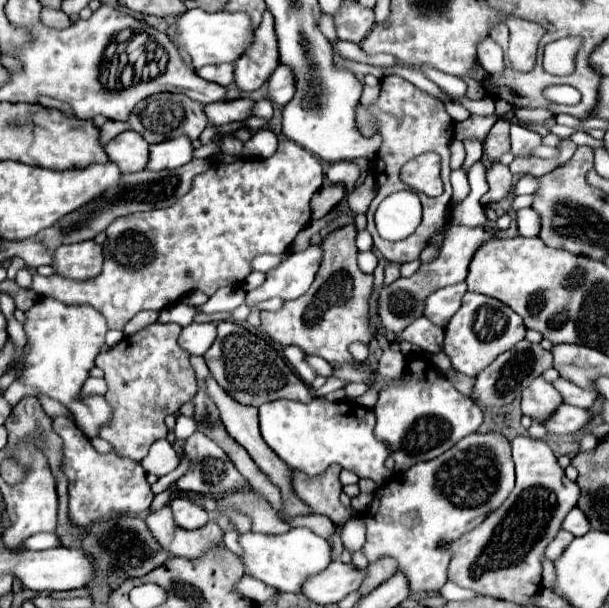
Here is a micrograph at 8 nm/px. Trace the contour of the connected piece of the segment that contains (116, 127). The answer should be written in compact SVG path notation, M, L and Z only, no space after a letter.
M107 120L107 122L103 124L103 128L101 128L101 142L107 144L107 142L111 142L117 134L121 134L121 132L125 132L125 130L129 130L129 124L127 124L127 122Z

